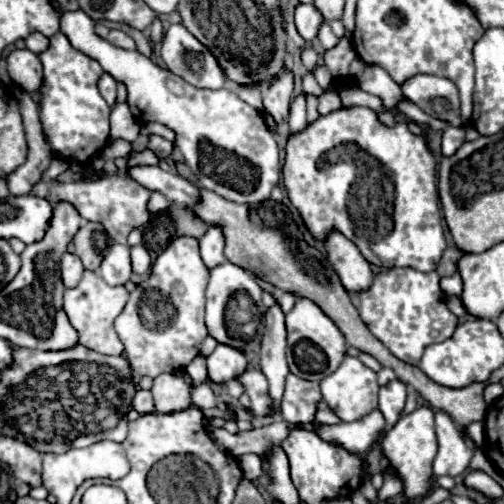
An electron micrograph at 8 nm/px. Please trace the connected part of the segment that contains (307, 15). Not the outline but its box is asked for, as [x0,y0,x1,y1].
[294,3,322,41]

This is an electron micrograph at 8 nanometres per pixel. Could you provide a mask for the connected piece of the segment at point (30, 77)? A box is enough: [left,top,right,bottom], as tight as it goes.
[8,49,42,93]

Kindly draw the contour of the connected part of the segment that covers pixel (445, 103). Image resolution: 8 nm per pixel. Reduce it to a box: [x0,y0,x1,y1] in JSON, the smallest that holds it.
[402,75,460,125]

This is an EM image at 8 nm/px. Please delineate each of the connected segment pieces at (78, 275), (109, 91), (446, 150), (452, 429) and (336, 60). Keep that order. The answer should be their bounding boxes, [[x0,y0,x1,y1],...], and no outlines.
[[60,253,84,287],[98,75,116,107],[442,127,464,155],[434,411,474,477],[324,37,356,79]]

